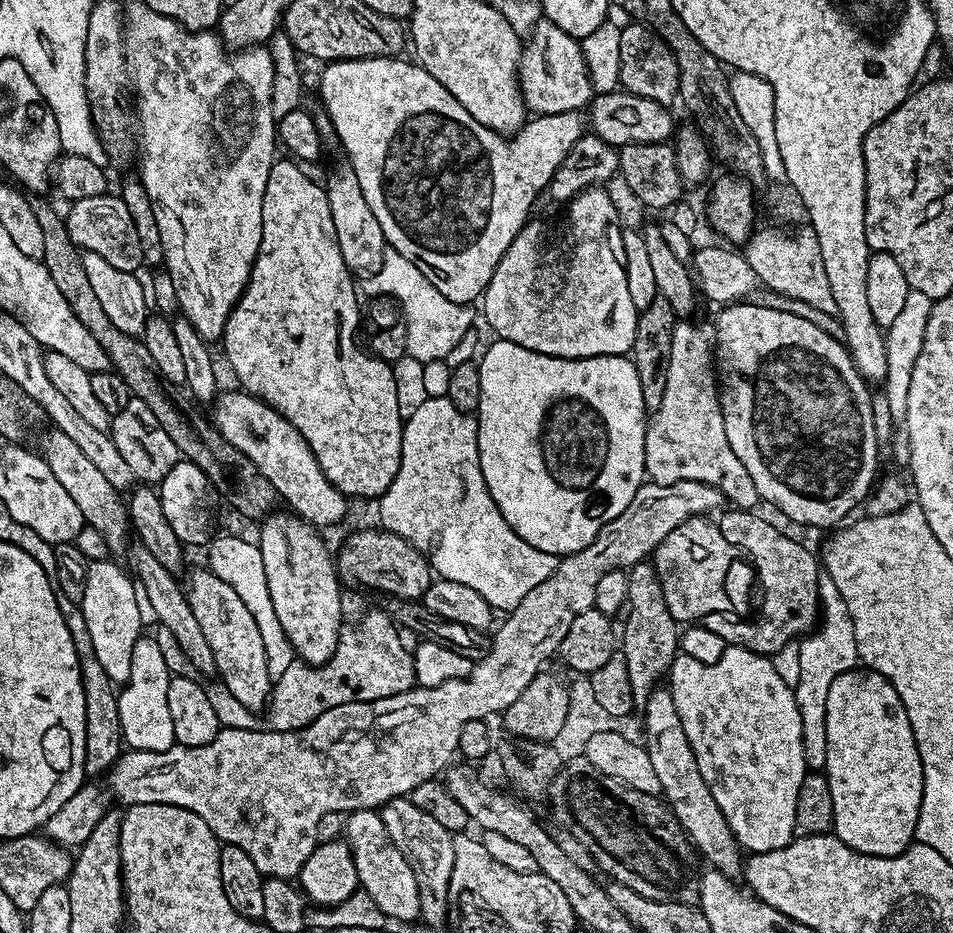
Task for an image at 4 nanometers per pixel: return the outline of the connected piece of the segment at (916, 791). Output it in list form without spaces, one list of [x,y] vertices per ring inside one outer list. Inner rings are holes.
[[[860,666],[851,672],[838,674],[838,678],[834,678],[834,682],[830,682],[830,694],[826,694],[826,762],[822,771],[828,777],[830,798],[834,798],[834,822],[832,823],[834,835],[842,842],[846,842],[846,846],[850,846],[856,852],[871,856],[900,856],[914,843],[918,814],[922,806],[922,790],[924,789],[922,762],[910,720],[902,706],[902,698],[898,698],[894,686],[882,674]]]

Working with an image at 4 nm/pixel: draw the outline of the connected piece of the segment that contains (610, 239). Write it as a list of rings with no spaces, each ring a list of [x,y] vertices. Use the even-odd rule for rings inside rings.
[[[600,186],[588,188],[586,191],[580,192],[575,199],[569,201],[567,207],[569,208],[568,226],[564,235],[558,240],[550,238],[548,228],[544,223],[530,220],[515,236],[510,246],[506,248],[506,253],[499,259],[498,266],[495,267],[495,272],[491,275],[490,282],[487,284],[480,302],[484,318],[494,330],[495,333],[493,335],[497,339],[525,346],[528,350],[534,350],[535,353],[546,354],[550,357],[566,357],[571,360],[577,360],[580,357],[627,355],[631,351],[634,335],[637,334],[639,308],[634,306],[634,302],[631,301],[630,290],[626,287],[624,230],[623,227],[620,228],[618,210],[611,196],[606,191],[608,190]]]

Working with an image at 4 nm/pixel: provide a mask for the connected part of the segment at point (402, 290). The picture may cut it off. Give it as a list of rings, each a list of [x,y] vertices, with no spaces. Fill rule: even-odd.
[[[385,247],[382,254],[382,270],[378,270],[373,276],[367,277],[366,283],[374,291],[381,292],[384,296],[393,296],[397,300],[395,303],[402,313],[402,319],[406,322],[406,330],[408,331],[406,334],[407,355],[413,356],[414,359],[424,365],[435,360],[443,360],[446,361],[449,368],[462,366],[462,362],[467,360],[477,359],[481,344],[479,334],[472,329],[471,311],[473,309],[467,304],[450,302],[450,298],[446,298],[446,294],[441,294],[430,282],[430,278],[426,278],[426,274],[422,274],[422,270],[418,270],[418,266],[414,266],[414,262],[406,262],[406,258],[402,258],[402,254],[398,254],[398,250]]]

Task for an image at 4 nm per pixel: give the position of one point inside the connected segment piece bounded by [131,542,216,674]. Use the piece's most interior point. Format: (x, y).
(169, 602)

